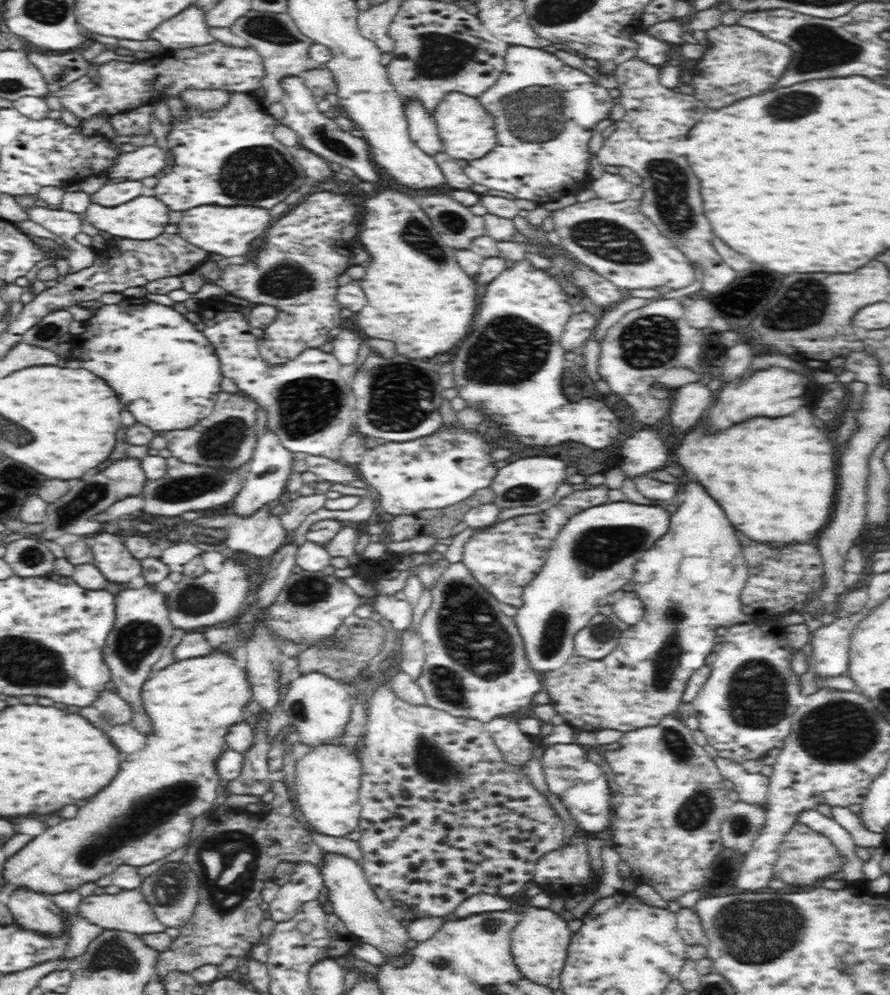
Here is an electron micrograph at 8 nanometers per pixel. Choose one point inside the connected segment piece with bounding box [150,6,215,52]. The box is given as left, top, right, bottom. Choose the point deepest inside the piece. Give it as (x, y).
(188, 30)

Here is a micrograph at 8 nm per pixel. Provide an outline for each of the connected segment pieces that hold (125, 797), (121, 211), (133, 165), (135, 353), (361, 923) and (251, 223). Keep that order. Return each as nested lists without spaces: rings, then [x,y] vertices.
[[[224,650],[179,660],[160,670],[142,688],[142,702],[150,716],[152,734],[146,736],[146,748],[130,752],[120,766],[118,776],[98,796],[90,798],[78,808],[74,818],[64,818],[44,834],[30,840],[14,856],[1,865],[2,883],[14,886],[14,891],[31,891],[42,896],[62,895],[78,891],[83,884],[90,884],[109,876],[118,866],[140,868],[146,864],[161,863],[161,859],[190,840],[194,819],[209,815],[213,801],[218,796],[220,775],[217,762],[228,749],[228,728],[246,720],[246,706],[252,704],[249,672],[238,666],[236,658]]]
[[[147,192],[114,206],[104,206],[92,200],[87,210],[83,212],[82,218],[92,224],[96,230],[111,234],[112,238],[118,236],[121,239],[150,240],[164,232],[168,222],[168,212],[169,208],[161,200],[151,192]]]
[[[144,146],[137,148],[134,152],[123,152],[118,159],[118,164],[110,168],[107,177],[120,177],[125,180],[140,180],[157,175],[167,163],[170,163],[172,156],[169,149],[164,150],[160,146]]]
[[[123,297],[117,304],[104,304],[94,314],[96,316],[88,320],[84,334],[72,336],[70,358],[78,360],[82,368],[104,378],[114,388],[120,404],[126,406],[138,422],[161,432],[185,429],[210,416],[215,396],[221,391],[222,371],[210,343],[206,342],[201,331],[194,330],[192,322],[172,308],[146,298]]]
[[[327,854],[321,875],[328,891],[327,900],[331,902],[334,913],[342,919],[346,928],[353,935],[364,943],[374,945],[386,958],[407,954],[406,944],[410,938],[406,927],[402,926],[397,916],[391,913],[385,904],[376,897],[370,882],[356,861],[340,855]]]
[[[196,207],[183,212],[175,234],[192,247],[202,248],[208,254],[218,254],[224,258],[244,256],[256,238],[264,237],[264,230],[270,226],[270,220],[273,219],[262,208]]]

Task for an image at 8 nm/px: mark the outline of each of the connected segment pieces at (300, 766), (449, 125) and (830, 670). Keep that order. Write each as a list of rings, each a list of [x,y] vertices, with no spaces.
[[[324,744],[312,747],[296,761],[296,800],[301,819],[310,831],[324,837],[342,838],[359,827],[361,800],[359,790],[363,770],[358,756],[345,746]]]
[[[450,92],[434,110],[436,128],[445,153],[454,160],[480,160],[496,146],[496,131],[490,115],[480,106],[477,98]]]
[[[851,614],[848,616],[837,617],[835,622],[830,625],[824,625],[813,630],[810,639],[812,652],[808,657],[809,667],[815,673],[822,676],[846,675],[849,659],[850,635],[854,632],[856,625],[863,620],[864,616],[860,614]]]

